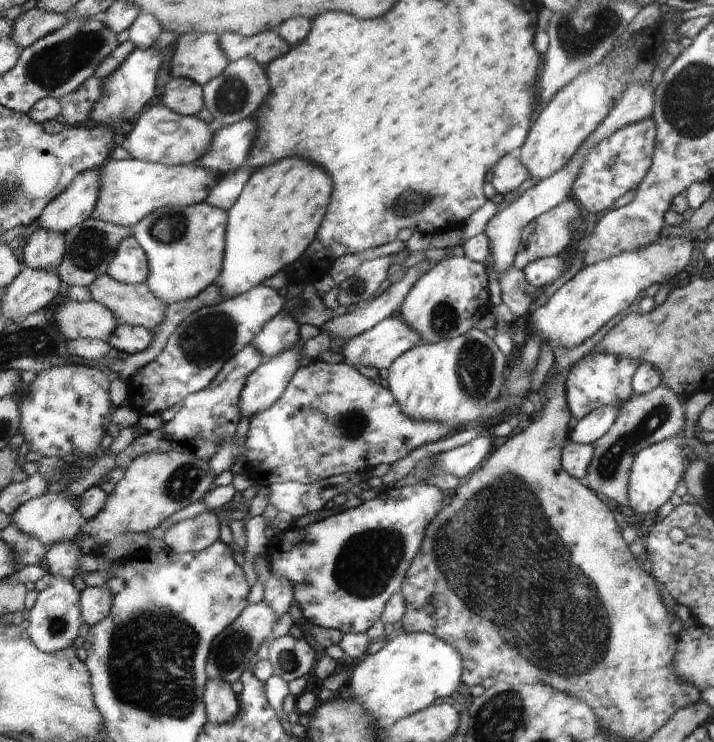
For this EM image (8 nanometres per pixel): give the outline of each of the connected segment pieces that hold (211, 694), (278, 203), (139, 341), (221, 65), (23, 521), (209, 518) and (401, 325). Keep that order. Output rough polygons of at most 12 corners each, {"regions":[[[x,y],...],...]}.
{"regions":[[[207,680],[208,721],[231,723],[239,697],[225,680]],[[306,159],[252,172],[228,211],[223,297],[296,262],[332,189]],[[118,324],[106,342],[133,355],[154,337],[147,328]],[[218,33],[177,35],[171,78],[200,86],[230,62]],[[44,492],[16,509],[16,528],[46,548],[77,540],[78,499]],[[212,511],[165,530],[174,553],[197,553],[219,540]],[[386,318],[343,346],[342,361],[389,368],[420,343],[400,318]]]}

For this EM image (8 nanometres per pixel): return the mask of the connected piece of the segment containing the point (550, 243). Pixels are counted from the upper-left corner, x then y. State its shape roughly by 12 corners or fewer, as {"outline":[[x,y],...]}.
{"outline":[[570,196],[522,233],[513,265],[558,256],[584,215]]}

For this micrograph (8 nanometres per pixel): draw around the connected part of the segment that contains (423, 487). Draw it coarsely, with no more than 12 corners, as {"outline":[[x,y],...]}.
{"outline":[[424,482],[272,532],[310,625],[366,633],[445,495]]}

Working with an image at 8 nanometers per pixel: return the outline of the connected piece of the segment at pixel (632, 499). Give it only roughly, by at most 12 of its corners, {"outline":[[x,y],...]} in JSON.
{"outline":[[684,432],[639,450],[629,506],[657,513],[685,474]]}

